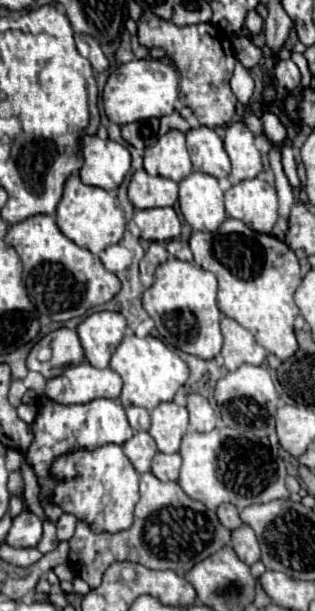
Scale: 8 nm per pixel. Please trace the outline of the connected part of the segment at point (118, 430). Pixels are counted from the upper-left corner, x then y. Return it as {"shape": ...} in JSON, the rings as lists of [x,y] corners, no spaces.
{"shape":[[[39,396],[35,400],[37,404],[37,416],[31,422],[33,430],[33,444],[25,452],[25,462],[33,468],[41,494],[39,500],[45,502],[51,498],[53,488],[57,484],[55,476],[51,476],[51,466],[53,462],[69,452],[75,450],[95,450],[103,444],[123,444],[133,436],[133,430],[127,422],[125,408],[121,406],[119,400],[107,400],[107,398],[97,398],[87,404],[73,404],[73,406],[63,406],[47,396]]]}

